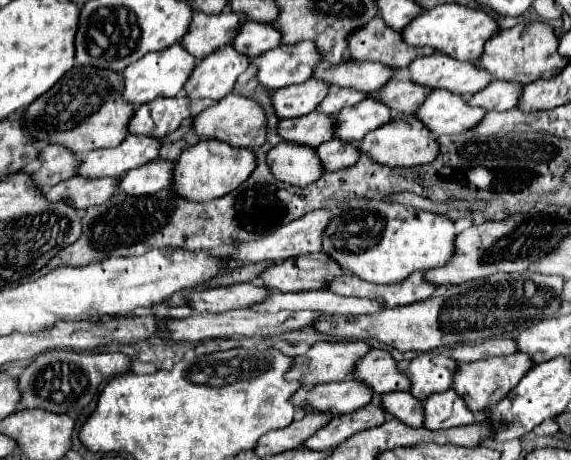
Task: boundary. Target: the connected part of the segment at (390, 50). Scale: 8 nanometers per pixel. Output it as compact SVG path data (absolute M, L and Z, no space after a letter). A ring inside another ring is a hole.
M378 16L348 40L348 58L360 62L380 62L388 68L406 68L412 60L432 54L430 48L412 48L402 42L400 32L388 28Z

